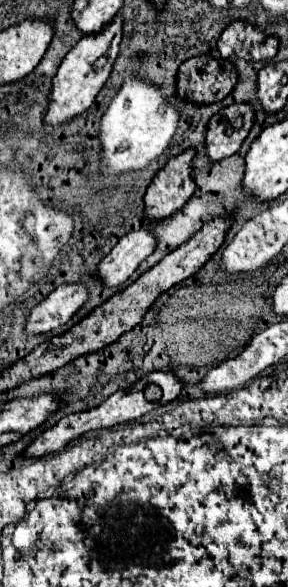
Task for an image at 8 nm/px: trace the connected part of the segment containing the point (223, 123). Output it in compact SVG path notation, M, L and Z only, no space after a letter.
M234 103L218 111L208 123L208 157L218 159L236 153L254 125L254 113L256 109L252 103Z

